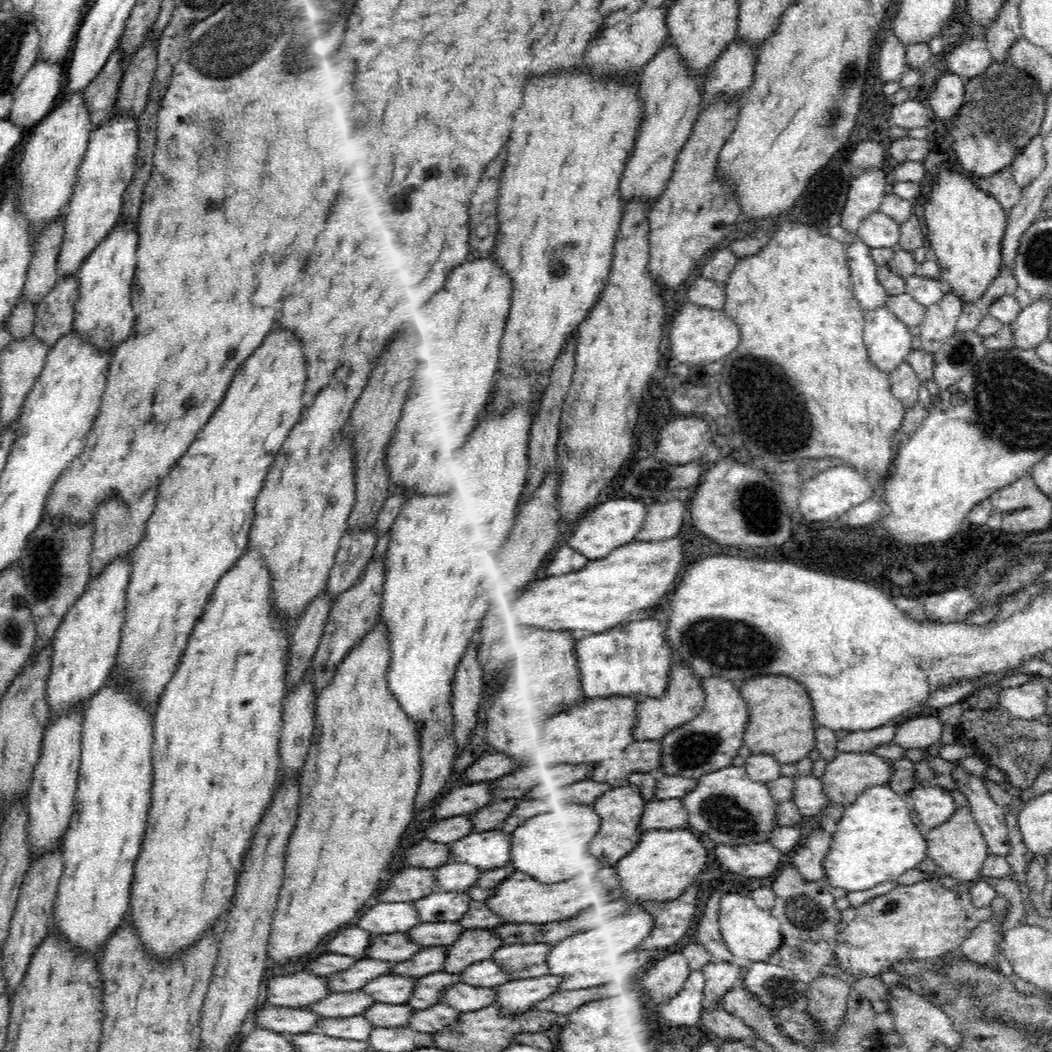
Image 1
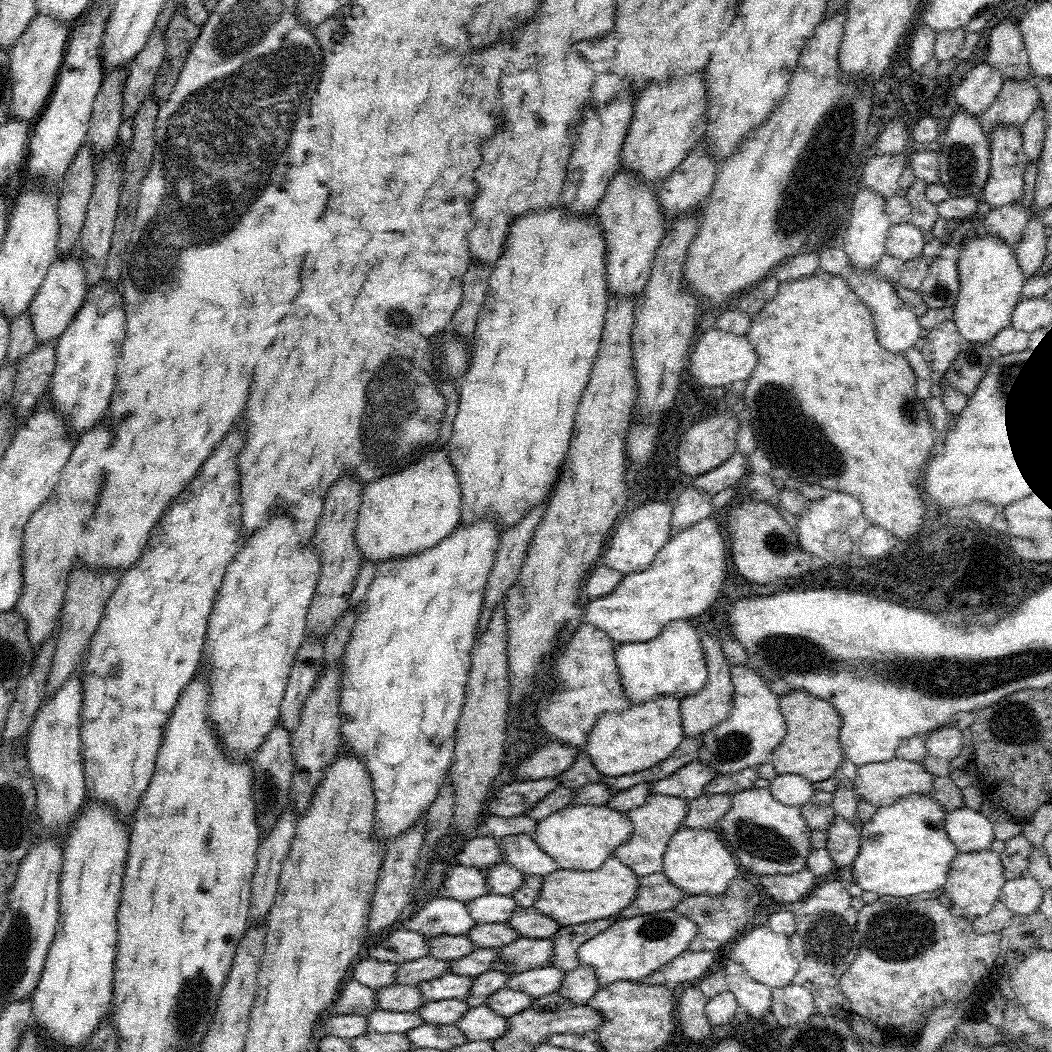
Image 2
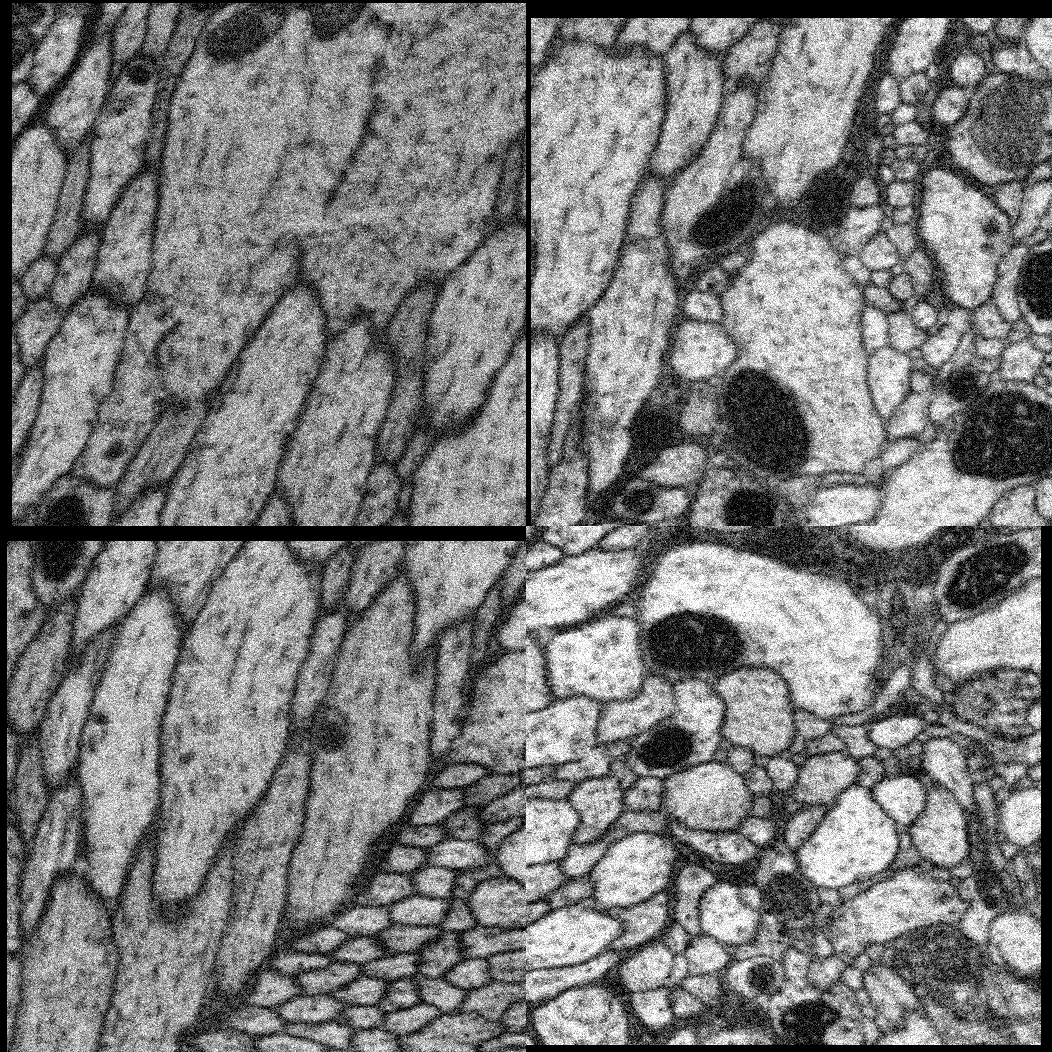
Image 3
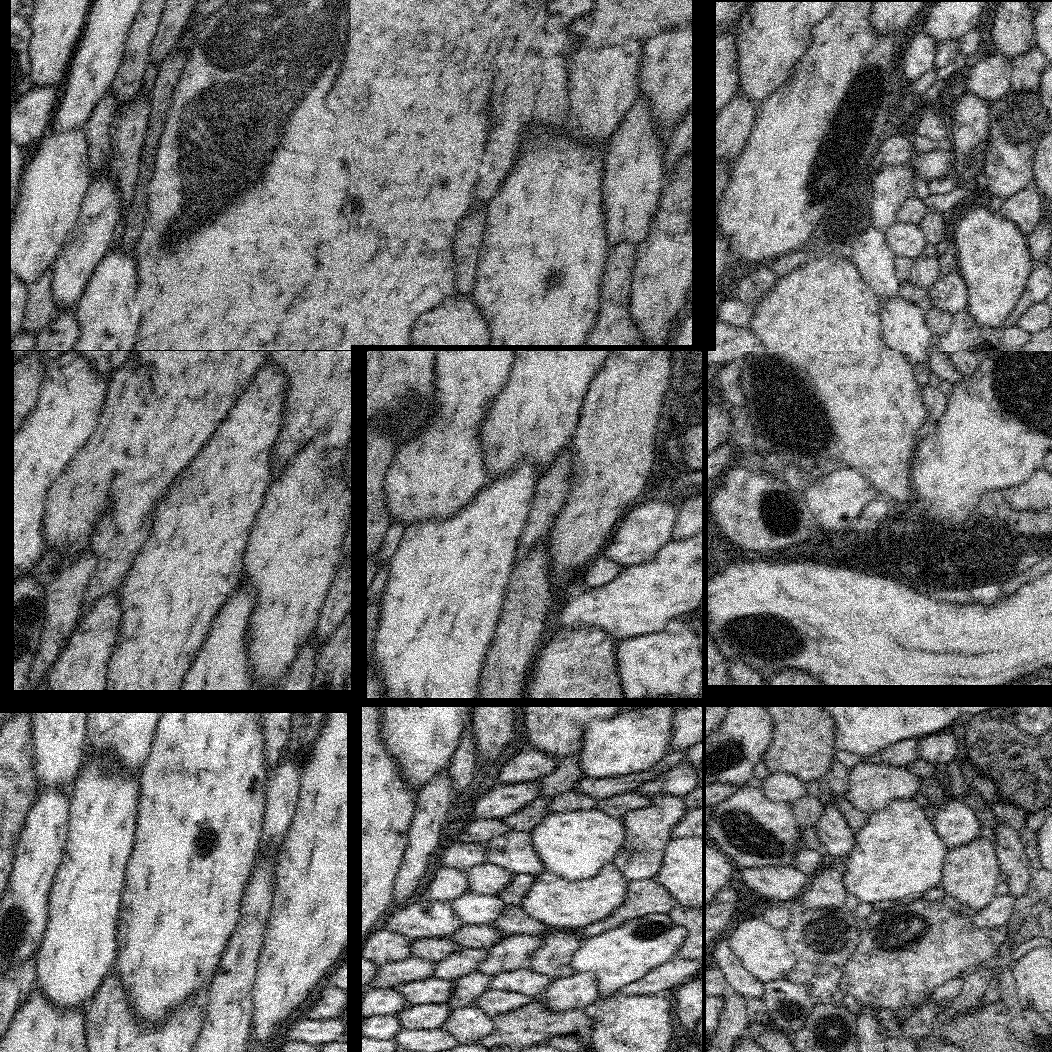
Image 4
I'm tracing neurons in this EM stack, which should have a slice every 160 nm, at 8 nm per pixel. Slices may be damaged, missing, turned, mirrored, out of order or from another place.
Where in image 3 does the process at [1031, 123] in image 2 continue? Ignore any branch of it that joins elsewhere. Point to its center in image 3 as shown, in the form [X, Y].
[1038, 195]

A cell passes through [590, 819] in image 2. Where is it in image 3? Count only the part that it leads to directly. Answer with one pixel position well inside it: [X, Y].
[527, 832]

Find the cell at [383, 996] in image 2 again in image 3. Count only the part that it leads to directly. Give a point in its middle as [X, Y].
[320, 1008]

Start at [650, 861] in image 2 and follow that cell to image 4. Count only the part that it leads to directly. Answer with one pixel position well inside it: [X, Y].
[648, 830]

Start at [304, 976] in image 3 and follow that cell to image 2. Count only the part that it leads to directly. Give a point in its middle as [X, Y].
[414, 972]

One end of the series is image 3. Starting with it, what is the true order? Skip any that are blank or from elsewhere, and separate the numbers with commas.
3, 1, 4, 2

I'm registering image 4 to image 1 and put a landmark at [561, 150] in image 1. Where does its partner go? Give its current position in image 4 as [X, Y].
[553, 151]

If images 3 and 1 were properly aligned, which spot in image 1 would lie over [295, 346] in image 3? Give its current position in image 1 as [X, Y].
[286, 351]

